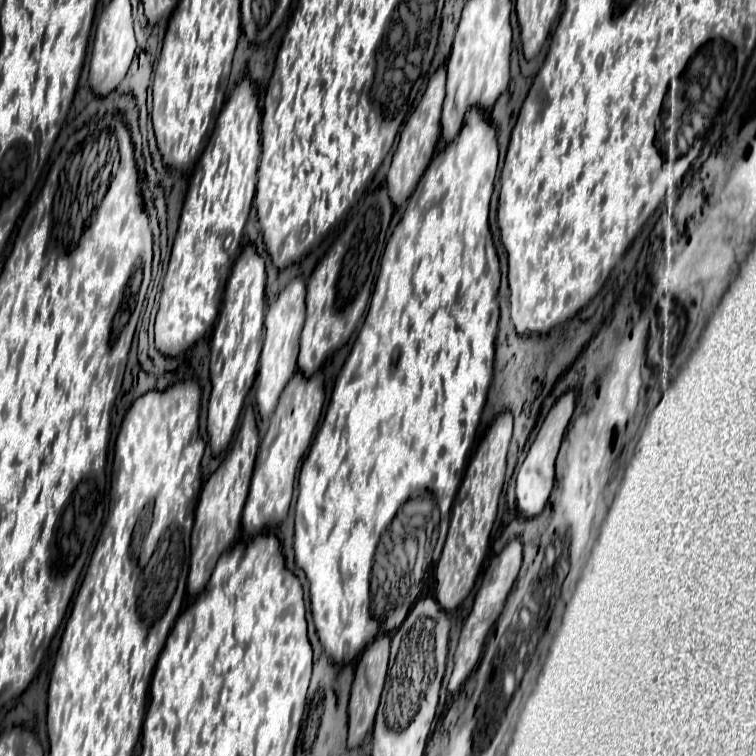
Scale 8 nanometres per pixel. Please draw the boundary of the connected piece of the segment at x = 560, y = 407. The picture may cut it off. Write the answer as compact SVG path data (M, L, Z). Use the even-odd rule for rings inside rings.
M569 390L557 400L557 404L547 414L535 442L531 444L531 450L529 450L523 466L519 468L516 478L516 503L518 512L526 518L539 516L547 504L547 498L549 498L553 482L555 482L555 458L557 458L559 446L561 446L561 440L563 440L563 434L571 420L573 410L575 410L575 390Z

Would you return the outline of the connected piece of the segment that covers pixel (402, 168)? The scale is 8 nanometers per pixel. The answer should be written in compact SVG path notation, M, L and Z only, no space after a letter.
M441 66L431 76L429 86L423 94L423 100L417 104L415 112L409 116L409 120L405 122L405 126L401 130L399 146L397 146L397 152L393 156L393 162L391 162L391 168L389 168L389 174L387 174L387 190L389 190L389 196L391 196L395 206L407 204L409 196L417 188L423 172L427 170L427 166L433 158L433 152L435 152L435 146L437 146L437 140L439 140L439 134L441 134L439 118L441 118L443 98L445 98L445 66Z

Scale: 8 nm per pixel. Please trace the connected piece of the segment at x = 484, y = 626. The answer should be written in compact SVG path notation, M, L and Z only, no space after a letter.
M511 540L501 554L497 554L489 568L485 570L485 576L483 576L483 582L481 582L481 588L475 596L475 604L473 604L473 610L461 630L461 638L459 638L459 646L457 646L457 652L455 652L455 668L453 668L453 674L451 674L451 680L449 680L449 692L451 694L457 694L461 690L461 686L465 684L465 680L469 678L469 674L473 672L473 668L477 666L479 658L481 658L481 652L483 652L483 644L485 644L485 638L491 630L491 626L495 624L495 620L499 618L501 610L503 610L503 604L507 600L507 594L519 574L519 568L521 568L521 542L519 540Z

